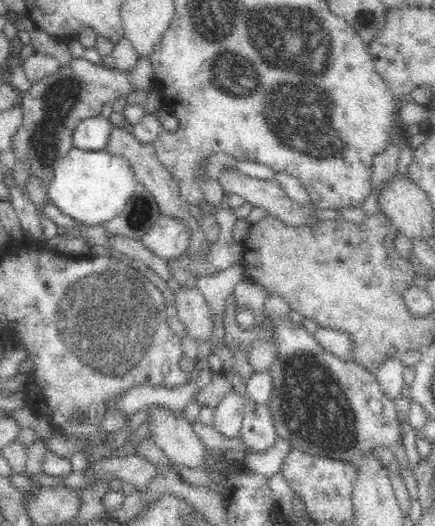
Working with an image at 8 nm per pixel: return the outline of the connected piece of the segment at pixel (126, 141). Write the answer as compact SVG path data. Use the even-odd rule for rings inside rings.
M110 123L110 136L108 136L105 150L110 154L122 155L130 161L136 182L140 183L149 194L153 195L162 215L176 216L180 217L180 219L184 219L184 223L186 223L188 229L192 231L192 242L190 242L190 248L186 250L186 253L199 255L206 247L210 246L210 244L206 244L197 220L192 219L192 216L190 216L189 206L181 198L180 186L178 186L174 178L172 178L172 173L162 166L162 161L158 159L158 153L151 143L140 142L132 132L128 132L128 130L125 130L123 127Z

